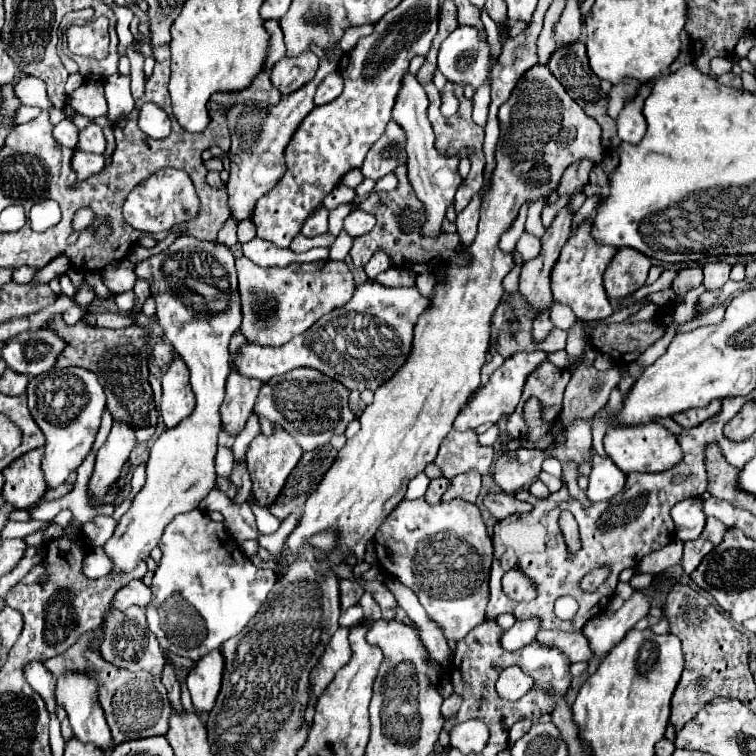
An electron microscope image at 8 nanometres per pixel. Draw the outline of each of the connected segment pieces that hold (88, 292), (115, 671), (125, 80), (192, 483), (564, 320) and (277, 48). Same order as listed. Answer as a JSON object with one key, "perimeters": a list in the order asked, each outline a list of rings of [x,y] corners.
{"perimeters":[[[[83,279],[81,285],[79,285],[79,293],[75,295],[75,301],[81,303],[81,305],[89,305],[93,299],[95,299],[95,289],[91,285],[87,285],[85,279]]],[[[93,631],[85,633],[81,641],[77,641],[73,647],[69,647],[65,653],[47,659],[43,665],[47,667],[49,673],[65,673],[65,671],[85,671],[93,673],[99,681],[99,699],[107,717],[109,725],[119,725],[119,743],[121,741],[131,741],[131,739],[143,739],[143,737],[155,737],[155,735],[165,735],[169,731],[169,715],[171,715],[171,705],[167,699],[167,691],[161,683],[159,677],[139,671],[131,673],[125,669],[119,669],[111,663],[107,663],[99,653],[93,653],[85,641],[93,637]]],[[[111,75],[105,79],[105,97],[109,103],[107,119],[111,123],[123,121],[135,107],[135,101],[129,93],[129,77],[127,75]]],[[[181,235],[165,251],[139,261],[135,275],[137,279],[149,281],[149,291],[157,305],[157,321],[191,371],[197,405],[185,421],[167,429],[153,443],[145,469],[147,481],[103,547],[113,559],[113,571],[129,571],[141,559],[149,557],[151,549],[159,545],[167,523],[179,513],[197,509],[215,487],[215,453],[221,431],[219,407],[225,395],[225,379],[231,373],[229,341],[243,321],[235,257],[221,243]]],[[[551,307],[551,323],[563,331],[569,331],[575,325],[577,317],[569,307]]],[[[275,19],[265,21],[265,29],[271,35],[271,39],[269,39],[269,61],[265,65],[265,71],[269,71],[279,59],[285,57],[285,43],[283,43],[283,31],[279,27],[279,21],[275,21]]]]}

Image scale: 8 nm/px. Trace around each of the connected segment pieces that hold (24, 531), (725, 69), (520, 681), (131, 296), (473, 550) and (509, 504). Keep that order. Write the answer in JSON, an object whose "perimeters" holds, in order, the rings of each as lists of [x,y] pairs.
{"perimeters":[[[[31,520],[29,522],[9,521],[1,532],[3,538],[25,538],[43,527],[48,527],[52,520]]],[[[713,57],[711,59],[711,75],[721,75],[721,73],[729,73],[733,67],[733,59],[731,57]]],[[[517,667],[503,669],[503,673],[501,673],[499,681],[497,681],[497,693],[499,693],[499,697],[503,697],[507,701],[521,699],[533,687],[535,687],[535,681]]],[[[133,291],[119,293],[119,295],[115,295],[115,303],[117,303],[117,307],[119,307],[121,313],[131,313],[131,309],[135,305],[135,293]]],[[[425,499],[401,501],[401,505],[397,505],[393,513],[389,513],[381,529],[377,531],[375,547],[377,547],[377,555],[383,559],[385,569],[391,575],[397,575],[397,579],[419,597],[427,615],[445,629],[447,637],[455,637],[455,641],[461,641],[475,625],[485,621],[485,607],[489,601],[489,569],[493,559],[491,555],[493,543],[487,535],[477,505],[467,505],[467,501],[451,501],[451,503],[441,501],[437,505],[429,505]]],[[[489,493],[489,495],[485,495],[483,505],[489,509],[489,513],[495,519],[505,519],[505,517],[509,517],[513,513],[531,511],[529,503],[521,503],[513,495],[507,495],[507,493]]]]}

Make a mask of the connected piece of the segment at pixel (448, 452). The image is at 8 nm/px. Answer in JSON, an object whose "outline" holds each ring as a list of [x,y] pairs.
{"outline":[[[451,431],[439,447],[439,455],[435,463],[441,467],[443,477],[453,479],[459,473],[467,473],[471,469],[479,471],[481,475],[489,475],[493,465],[493,447],[483,447],[477,439],[475,431],[457,433]]]}

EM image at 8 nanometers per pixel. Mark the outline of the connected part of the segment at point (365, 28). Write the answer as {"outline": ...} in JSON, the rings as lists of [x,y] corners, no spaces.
{"outline":[[[361,25],[361,27],[347,29],[339,45],[341,45],[341,49],[347,53],[347,51],[351,51],[351,49],[357,45],[357,41],[359,41],[361,37],[365,37],[365,35],[369,35],[369,33],[373,33],[373,27],[371,27],[371,25]]]}

